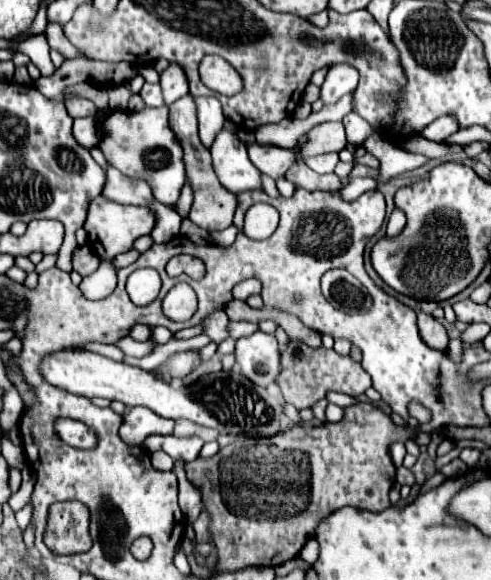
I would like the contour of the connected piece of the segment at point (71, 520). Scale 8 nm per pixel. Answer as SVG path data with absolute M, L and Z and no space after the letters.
M58 502L50 508L50 520L44 534L44 544L52 554L88 552L92 540L88 536L88 512L78 502Z

